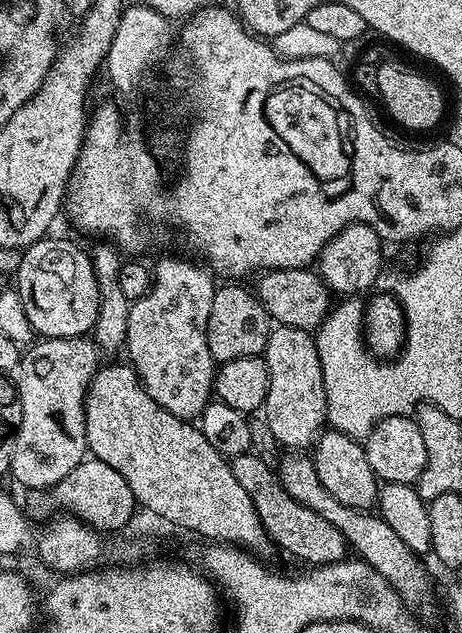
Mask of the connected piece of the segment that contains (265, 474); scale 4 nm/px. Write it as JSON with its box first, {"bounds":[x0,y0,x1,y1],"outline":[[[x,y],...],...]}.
{"bounds":[232,451,347,567],"outline":[[[246,451],[240,453],[238,457],[232,458],[233,474],[235,479],[239,479],[243,491],[247,491],[250,501],[265,532],[269,534],[270,540],[286,549],[293,557],[298,557],[301,561],[306,561],[306,566],[316,567],[318,565],[333,565],[337,561],[346,560],[347,542],[345,536],[331,523],[323,519],[315,511],[303,507],[287,491],[283,491],[281,482],[277,480],[271,465],[268,465],[261,457],[256,457],[256,452]]]}

